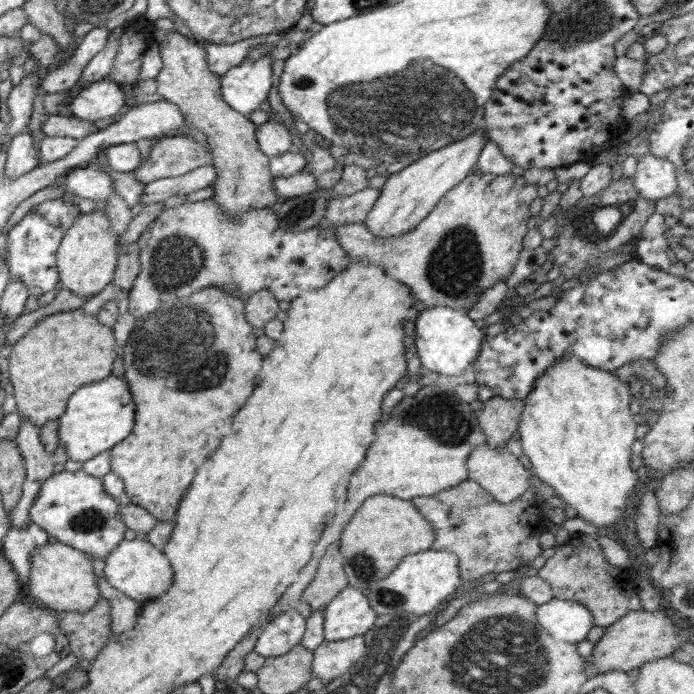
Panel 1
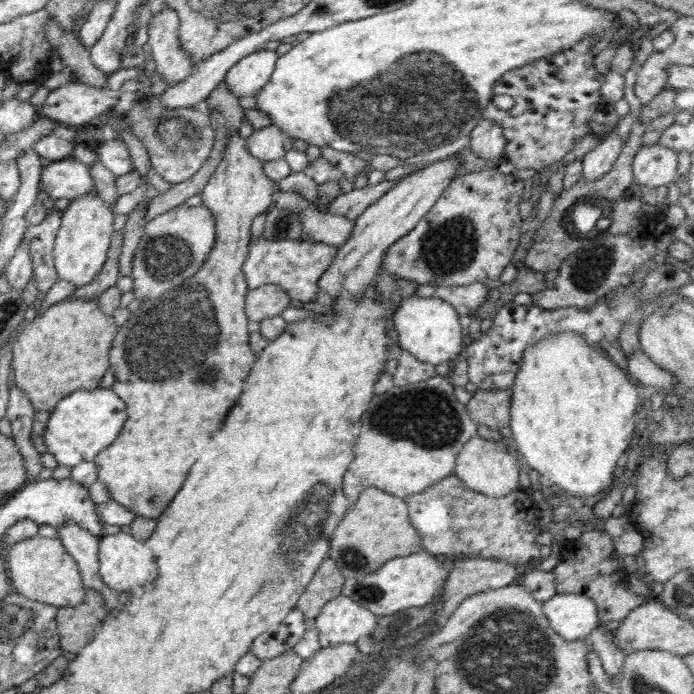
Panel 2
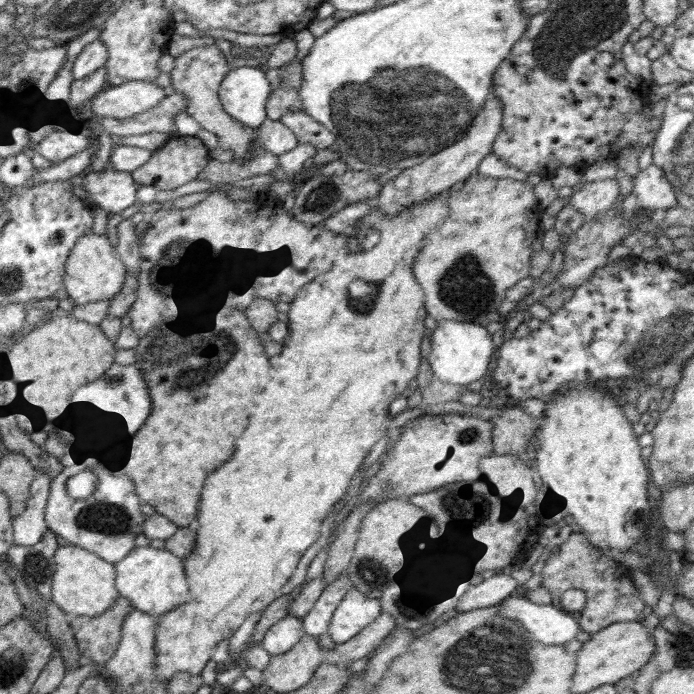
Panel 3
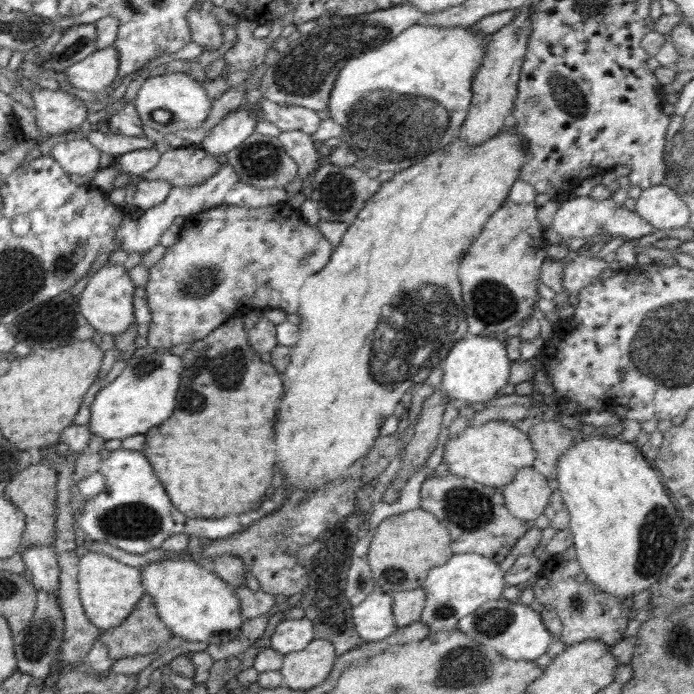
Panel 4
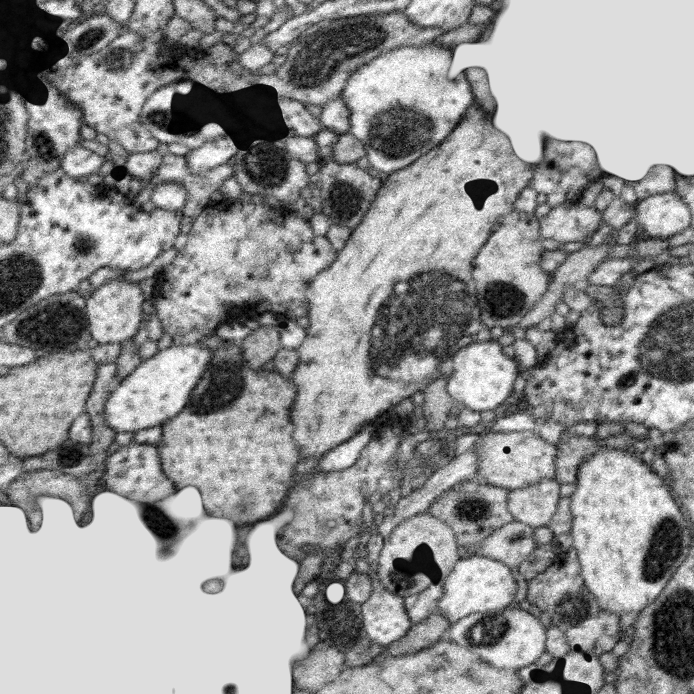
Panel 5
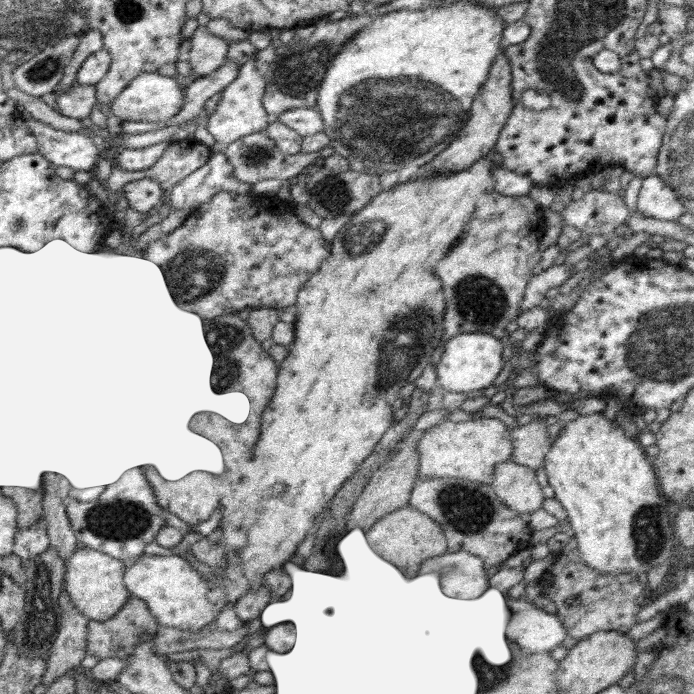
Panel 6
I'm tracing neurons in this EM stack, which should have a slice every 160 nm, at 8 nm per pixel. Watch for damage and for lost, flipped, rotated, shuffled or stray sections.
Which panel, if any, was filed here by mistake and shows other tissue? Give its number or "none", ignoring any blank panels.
none

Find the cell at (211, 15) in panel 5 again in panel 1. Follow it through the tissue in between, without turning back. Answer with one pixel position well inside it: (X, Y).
(245, 183)

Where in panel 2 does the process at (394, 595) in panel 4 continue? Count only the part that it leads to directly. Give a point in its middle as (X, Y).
(328, 665)

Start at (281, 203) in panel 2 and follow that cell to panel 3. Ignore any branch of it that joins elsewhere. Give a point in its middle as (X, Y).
(466, 265)

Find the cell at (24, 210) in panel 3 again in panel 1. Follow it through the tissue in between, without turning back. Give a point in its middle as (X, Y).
(32, 247)

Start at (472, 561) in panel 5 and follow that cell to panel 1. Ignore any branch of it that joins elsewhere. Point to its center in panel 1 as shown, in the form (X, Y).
(420, 584)

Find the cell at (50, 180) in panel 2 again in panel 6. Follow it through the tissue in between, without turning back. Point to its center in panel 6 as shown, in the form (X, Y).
(143, 195)

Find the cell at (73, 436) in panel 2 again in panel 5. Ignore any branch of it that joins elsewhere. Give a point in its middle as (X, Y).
(159, 388)

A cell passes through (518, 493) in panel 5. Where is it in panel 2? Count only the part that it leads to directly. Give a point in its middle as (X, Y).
(488, 467)

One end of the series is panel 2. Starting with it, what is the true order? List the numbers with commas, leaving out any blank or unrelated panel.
2, 1, 3, 6, 4, 5

